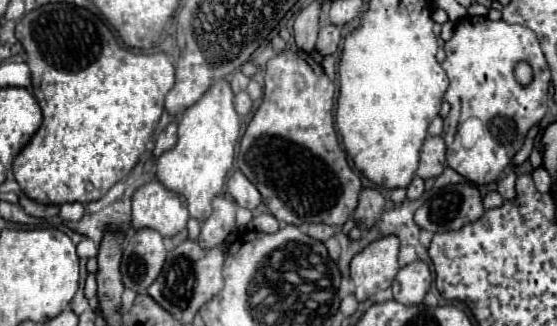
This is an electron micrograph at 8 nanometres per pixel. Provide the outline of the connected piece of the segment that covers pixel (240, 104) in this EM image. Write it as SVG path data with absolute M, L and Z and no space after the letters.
M237 92L235 94L235 110L237 110L237 114L247 114L249 110L251 110L251 106L253 106L253 102L251 102L251 98L247 96L247 92Z

